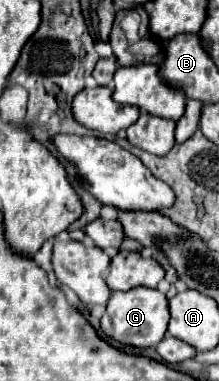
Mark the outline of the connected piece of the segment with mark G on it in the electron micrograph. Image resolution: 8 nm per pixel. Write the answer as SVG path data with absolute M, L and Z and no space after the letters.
M134 287L132 291L114 291L102 315L102 329L110 341L130 343L134 347L150 347L162 341L168 329L168 299L158 289Z

